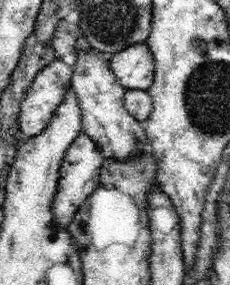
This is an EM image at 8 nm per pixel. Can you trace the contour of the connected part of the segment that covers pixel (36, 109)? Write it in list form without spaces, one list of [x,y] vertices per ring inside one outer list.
[[[58,58],[37,73],[19,110],[19,127],[26,138],[40,134],[52,120],[54,110],[71,88],[72,74],[70,59]]]

